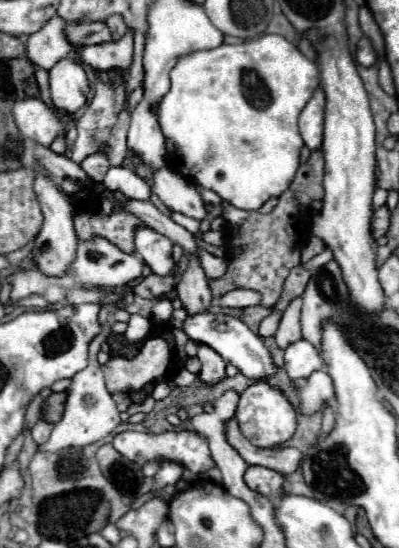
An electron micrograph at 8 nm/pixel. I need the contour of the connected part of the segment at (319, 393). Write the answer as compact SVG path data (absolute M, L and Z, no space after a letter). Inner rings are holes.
M318 369L310 377L292 383L300 401L300 413L306 417L318 413L334 401L334 381L324 369Z

